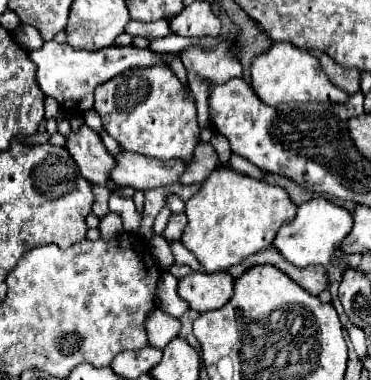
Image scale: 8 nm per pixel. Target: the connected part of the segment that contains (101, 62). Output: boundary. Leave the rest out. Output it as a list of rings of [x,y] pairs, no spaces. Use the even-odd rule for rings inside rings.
[[[47,41],[41,49],[29,51],[31,61],[37,65],[37,83],[41,91],[69,111],[69,113],[85,113],[93,107],[93,89],[115,75],[137,69],[137,67],[153,67],[153,65],[169,65],[169,61],[181,59],[181,53],[155,53],[151,49],[137,47],[113,47],[113,49],[97,49],[97,51],[77,51],[71,45]]]

